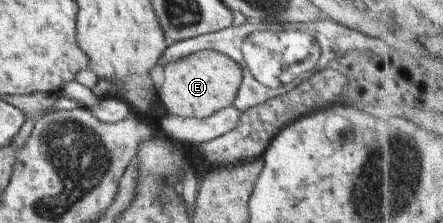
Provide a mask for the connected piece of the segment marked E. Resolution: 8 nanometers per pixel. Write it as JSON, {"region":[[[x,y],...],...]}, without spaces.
{"region":[[[200,50],[164,66],[158,79],[158,98],[170,115],[206,119],[235,104],[243,81],[243,71],[238,62],[224,54],[214,50]]]}

